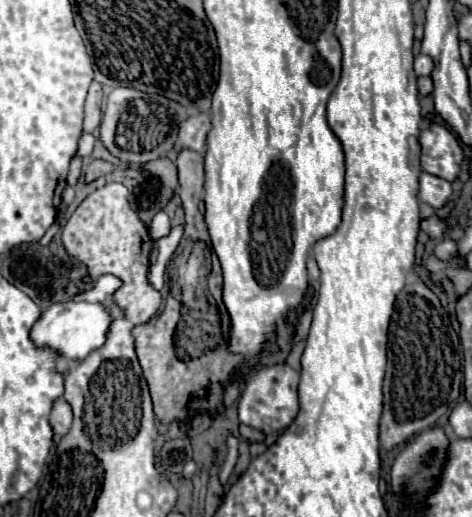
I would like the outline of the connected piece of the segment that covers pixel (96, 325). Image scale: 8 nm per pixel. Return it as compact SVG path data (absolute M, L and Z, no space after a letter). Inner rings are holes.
M77 301L53 303L51 307L47 307L41 313L37 323L31 327L29 337L31 337L33 345L39 349L49 347L63 359L81 361L91 351L99 349L105 343L109 323L111 323L111 315L103 307L103 303L77 303Z

